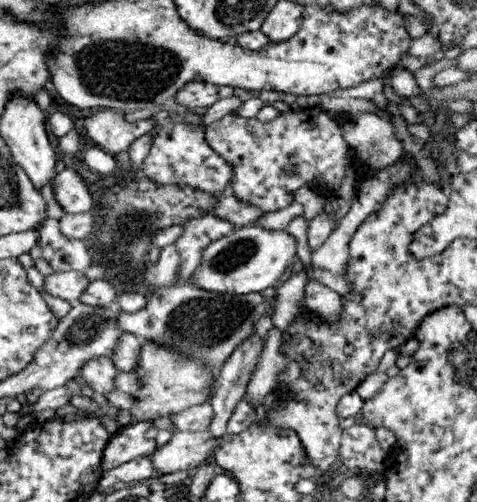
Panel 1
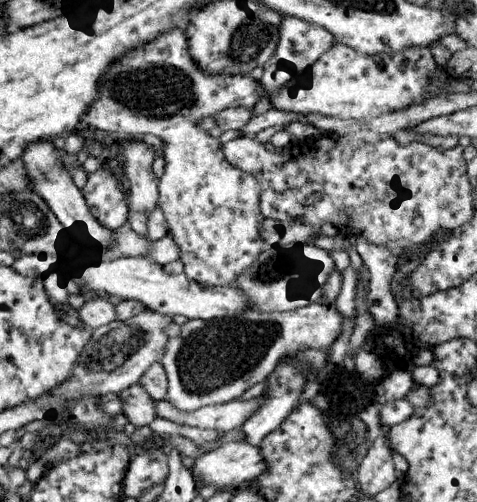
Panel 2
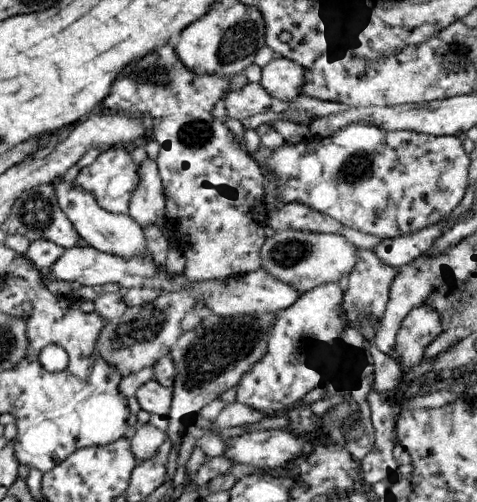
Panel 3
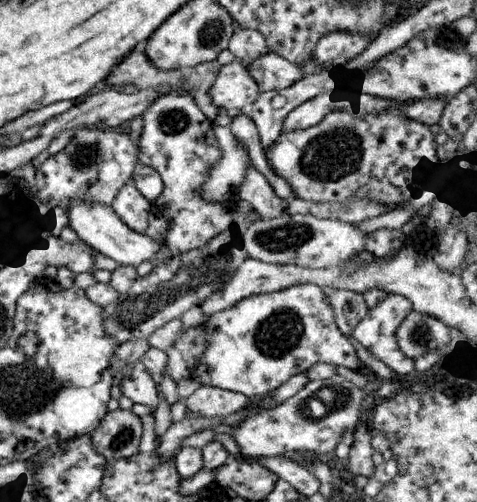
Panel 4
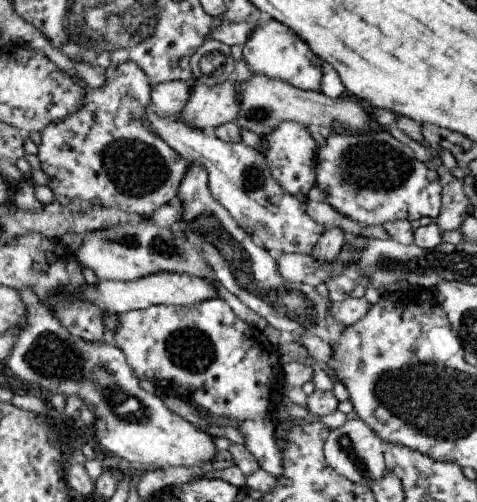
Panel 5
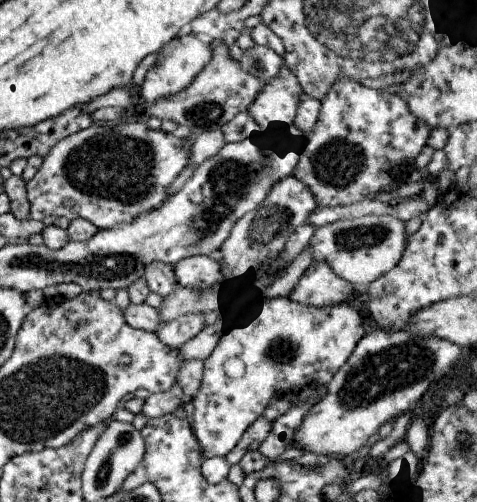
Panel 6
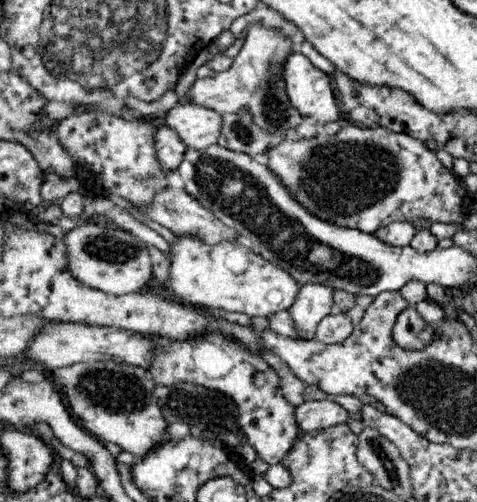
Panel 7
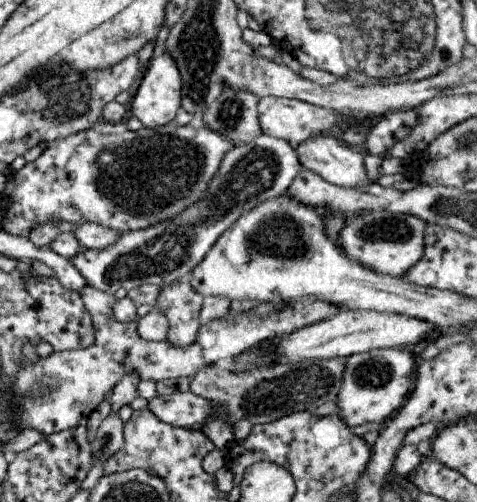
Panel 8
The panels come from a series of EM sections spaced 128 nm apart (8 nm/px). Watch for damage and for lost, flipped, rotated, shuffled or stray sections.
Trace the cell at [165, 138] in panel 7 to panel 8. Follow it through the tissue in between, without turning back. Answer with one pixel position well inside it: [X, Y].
[325, 155]

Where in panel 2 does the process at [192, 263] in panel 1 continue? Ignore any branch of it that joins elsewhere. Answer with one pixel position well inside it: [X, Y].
[212, 210]

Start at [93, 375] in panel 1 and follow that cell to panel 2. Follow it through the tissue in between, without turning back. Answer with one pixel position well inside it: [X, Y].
[138, 408]

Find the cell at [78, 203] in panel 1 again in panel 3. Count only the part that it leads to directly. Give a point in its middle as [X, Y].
[112, 180]

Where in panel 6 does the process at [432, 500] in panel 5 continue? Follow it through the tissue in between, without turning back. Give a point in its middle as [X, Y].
[40, 492]

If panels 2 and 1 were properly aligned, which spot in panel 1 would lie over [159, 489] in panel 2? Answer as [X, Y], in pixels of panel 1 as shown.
[143, 466]

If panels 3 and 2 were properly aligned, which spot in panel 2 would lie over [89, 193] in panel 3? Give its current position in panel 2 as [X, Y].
[89, 204]

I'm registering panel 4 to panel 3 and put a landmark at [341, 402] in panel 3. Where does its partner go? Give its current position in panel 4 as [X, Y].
[318, 389]

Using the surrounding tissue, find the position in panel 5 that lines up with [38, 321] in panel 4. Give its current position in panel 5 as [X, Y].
[427, 332]

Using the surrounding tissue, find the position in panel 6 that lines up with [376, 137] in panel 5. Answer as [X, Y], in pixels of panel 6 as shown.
[100, 137]

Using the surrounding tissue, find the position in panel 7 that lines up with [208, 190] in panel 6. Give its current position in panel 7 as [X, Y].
[270, 200]

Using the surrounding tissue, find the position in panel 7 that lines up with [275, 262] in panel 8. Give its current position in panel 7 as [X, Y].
[207, 275]

